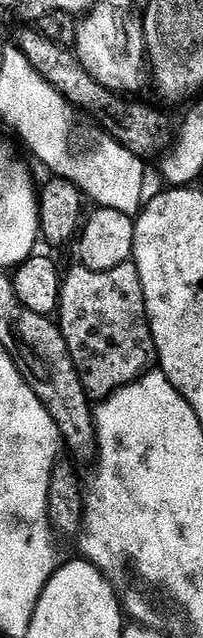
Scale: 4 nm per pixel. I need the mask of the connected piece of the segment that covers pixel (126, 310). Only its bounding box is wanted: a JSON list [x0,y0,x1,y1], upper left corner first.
[58,263,157,402]

